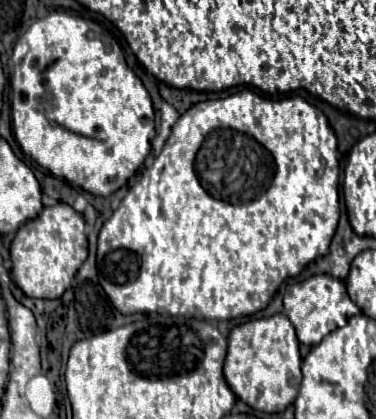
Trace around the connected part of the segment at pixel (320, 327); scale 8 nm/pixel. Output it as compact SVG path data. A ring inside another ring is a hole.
M314 275L300 283L288 283L284 289L284 315L290 319L300 343L304 345L318 345L330 331L344 327L356 313L360 313L360 309L348 297L346 285L332 275Z

